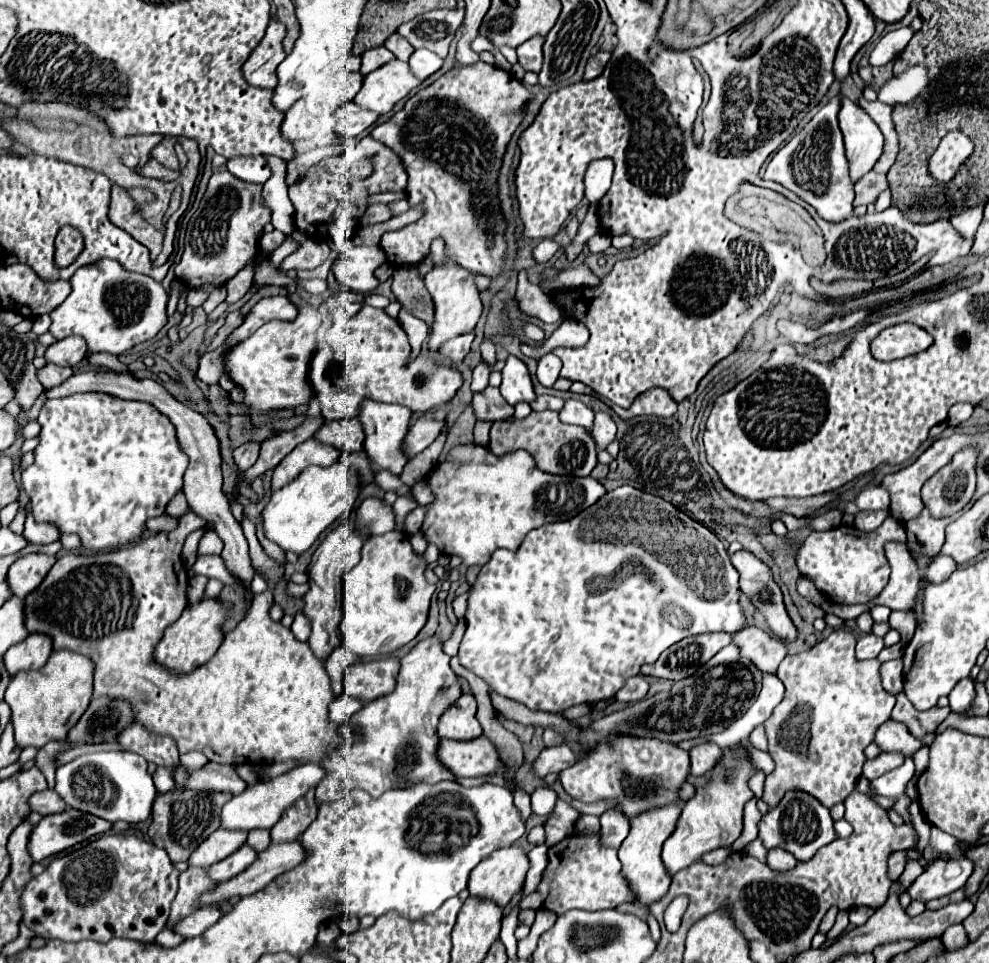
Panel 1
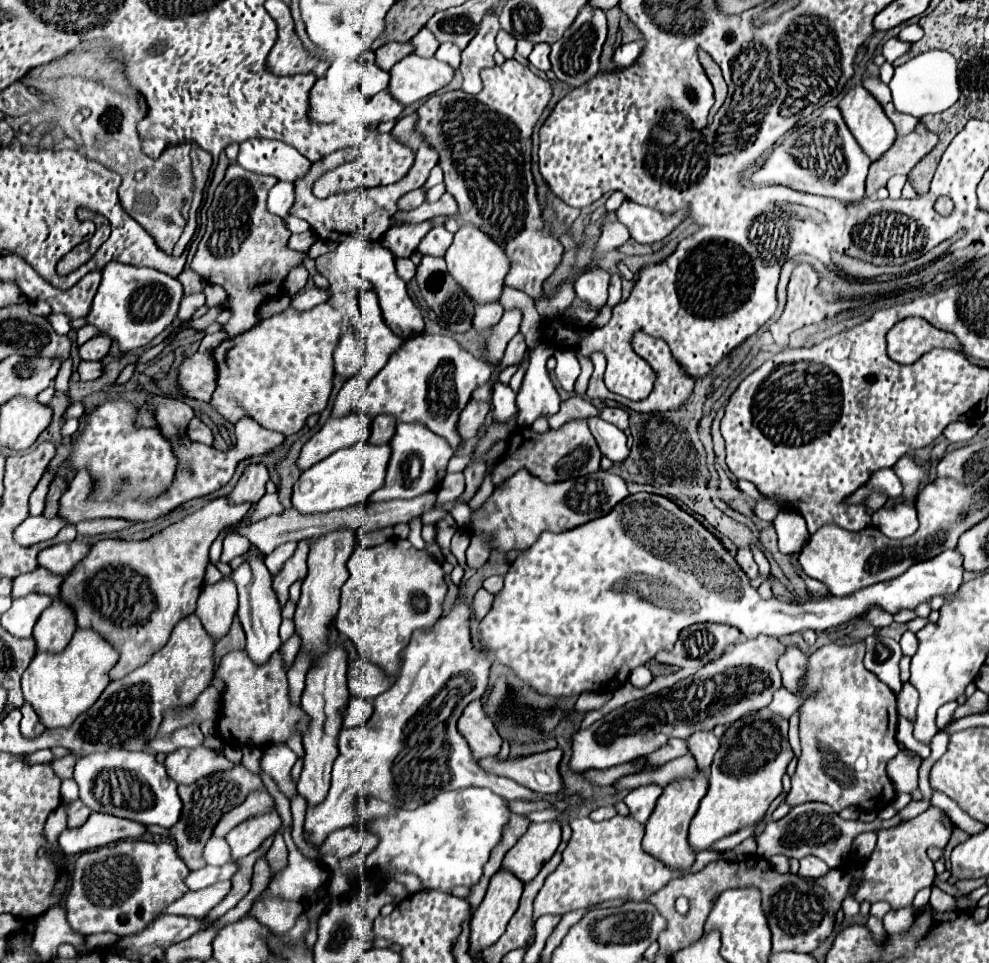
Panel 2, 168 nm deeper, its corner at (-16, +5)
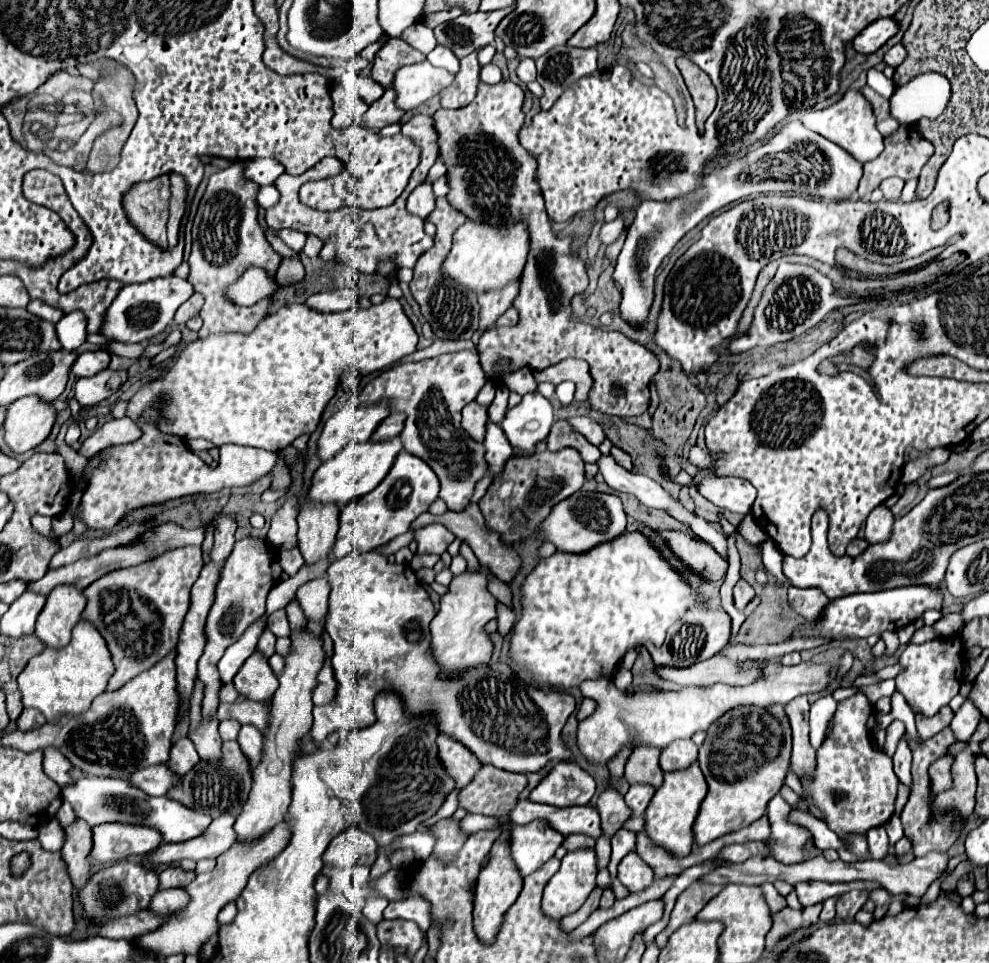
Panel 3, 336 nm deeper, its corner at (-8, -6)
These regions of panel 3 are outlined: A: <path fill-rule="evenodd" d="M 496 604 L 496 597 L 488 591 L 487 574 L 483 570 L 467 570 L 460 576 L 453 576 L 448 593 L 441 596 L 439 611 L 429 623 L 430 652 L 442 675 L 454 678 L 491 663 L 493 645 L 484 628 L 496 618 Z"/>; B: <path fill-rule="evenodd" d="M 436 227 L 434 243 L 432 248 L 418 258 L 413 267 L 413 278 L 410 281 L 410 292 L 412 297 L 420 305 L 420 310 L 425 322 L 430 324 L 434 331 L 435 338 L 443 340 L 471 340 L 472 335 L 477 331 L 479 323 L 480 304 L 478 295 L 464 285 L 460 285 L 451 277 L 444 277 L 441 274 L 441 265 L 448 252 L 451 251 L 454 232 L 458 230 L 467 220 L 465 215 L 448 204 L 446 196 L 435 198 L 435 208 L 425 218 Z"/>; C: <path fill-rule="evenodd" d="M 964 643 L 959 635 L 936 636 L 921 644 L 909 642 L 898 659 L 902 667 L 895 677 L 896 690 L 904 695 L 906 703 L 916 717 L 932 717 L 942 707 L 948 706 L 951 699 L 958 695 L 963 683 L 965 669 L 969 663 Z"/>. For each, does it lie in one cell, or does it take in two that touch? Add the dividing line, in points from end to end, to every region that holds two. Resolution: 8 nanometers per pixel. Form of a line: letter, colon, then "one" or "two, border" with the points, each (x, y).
A: one
B: one
C: one

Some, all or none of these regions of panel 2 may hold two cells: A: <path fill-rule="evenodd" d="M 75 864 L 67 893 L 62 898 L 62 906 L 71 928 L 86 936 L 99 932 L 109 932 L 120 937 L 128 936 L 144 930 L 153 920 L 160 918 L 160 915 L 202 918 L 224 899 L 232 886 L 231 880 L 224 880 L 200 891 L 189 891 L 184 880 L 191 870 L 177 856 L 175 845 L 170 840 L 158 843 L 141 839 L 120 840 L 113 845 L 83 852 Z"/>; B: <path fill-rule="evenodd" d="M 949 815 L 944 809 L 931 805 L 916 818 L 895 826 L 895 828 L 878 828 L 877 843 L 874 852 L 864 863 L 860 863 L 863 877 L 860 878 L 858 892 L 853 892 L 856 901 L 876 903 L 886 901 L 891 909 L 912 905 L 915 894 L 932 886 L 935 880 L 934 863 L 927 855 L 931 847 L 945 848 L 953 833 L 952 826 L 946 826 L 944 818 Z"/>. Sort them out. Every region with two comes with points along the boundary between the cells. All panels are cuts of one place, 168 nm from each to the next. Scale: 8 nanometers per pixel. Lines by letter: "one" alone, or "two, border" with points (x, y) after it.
A: two, border (188, 892), (173, 900), (161, 914)
B: one

